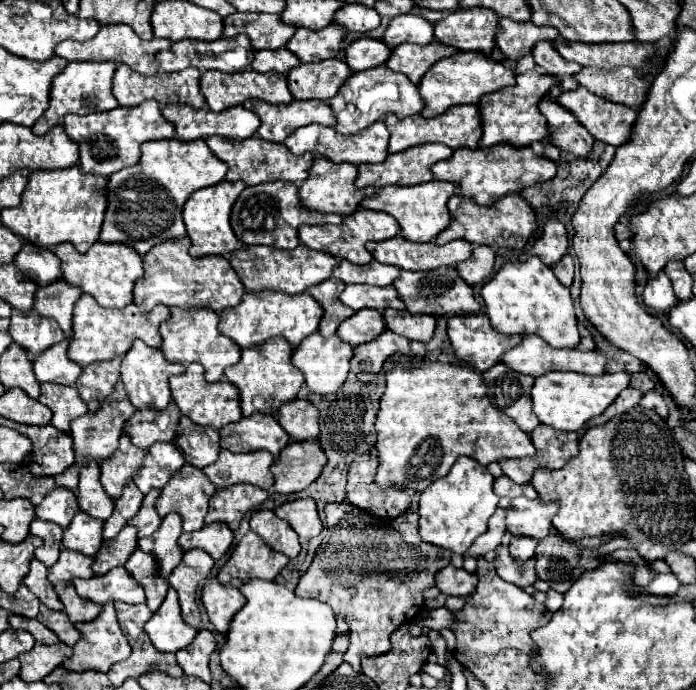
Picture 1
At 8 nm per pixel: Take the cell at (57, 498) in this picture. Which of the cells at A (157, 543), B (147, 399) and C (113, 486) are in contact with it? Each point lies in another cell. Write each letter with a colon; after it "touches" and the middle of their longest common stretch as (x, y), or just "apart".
A: apart
B: apart
C: apart

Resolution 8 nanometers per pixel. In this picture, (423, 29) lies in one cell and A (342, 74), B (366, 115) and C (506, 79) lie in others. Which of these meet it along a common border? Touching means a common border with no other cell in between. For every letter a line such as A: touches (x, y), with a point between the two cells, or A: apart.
A: apart
B: apart
C: apart

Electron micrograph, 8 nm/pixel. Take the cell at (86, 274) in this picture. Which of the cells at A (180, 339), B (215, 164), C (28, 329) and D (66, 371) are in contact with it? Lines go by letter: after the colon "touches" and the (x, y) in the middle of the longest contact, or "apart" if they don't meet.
A: apart
B: touches (123, 242)
C: apart
D: apart

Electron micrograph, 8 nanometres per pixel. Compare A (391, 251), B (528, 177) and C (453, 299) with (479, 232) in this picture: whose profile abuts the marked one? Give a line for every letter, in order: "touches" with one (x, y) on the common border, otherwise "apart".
A: touches (454, 239)
B: touches (485, 204)
C: apart

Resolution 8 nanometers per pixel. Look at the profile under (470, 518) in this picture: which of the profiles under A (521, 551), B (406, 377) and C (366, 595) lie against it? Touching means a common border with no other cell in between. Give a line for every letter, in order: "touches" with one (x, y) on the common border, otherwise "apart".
A: apart
B: touches (451, 467)
C: touches (442, 548)

